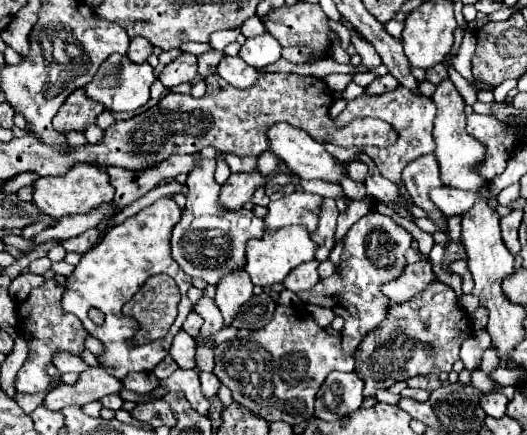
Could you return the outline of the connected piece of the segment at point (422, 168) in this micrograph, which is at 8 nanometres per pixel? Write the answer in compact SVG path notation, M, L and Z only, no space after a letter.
M434 154L428 156L420 156L416 160L412 160L404 170L402 170L402 184L410 196L410 200L420 206L428 218L444 232L448 234L446 228L446 218L444 214L440 214L440 210L436 210L436 206L430 202L428 198L428 190L432 190L434 186L440 186L440 170L436 170L436 160Z

